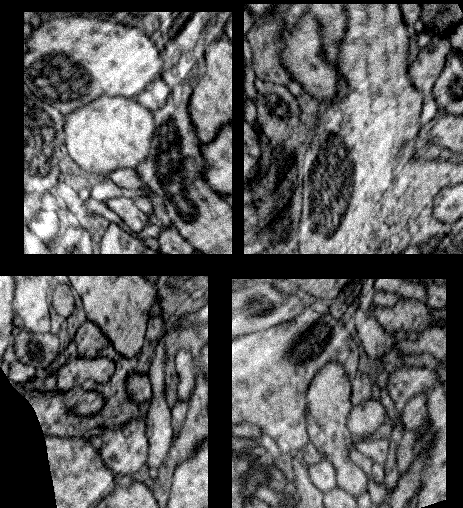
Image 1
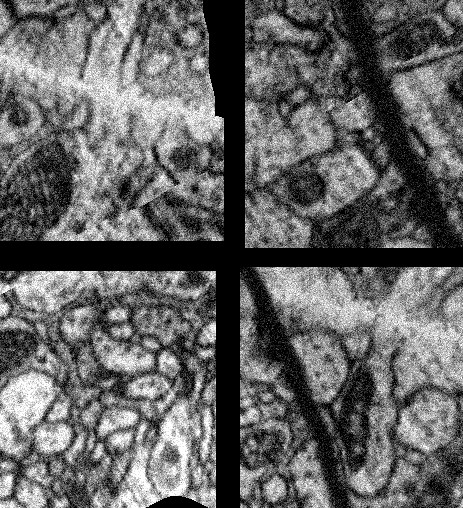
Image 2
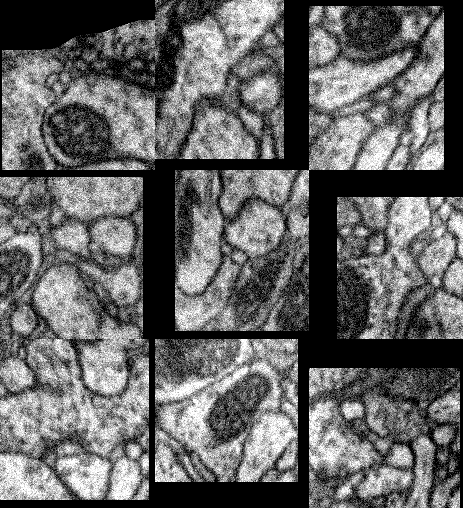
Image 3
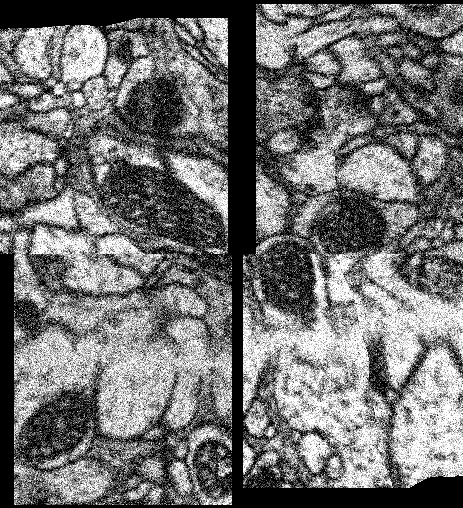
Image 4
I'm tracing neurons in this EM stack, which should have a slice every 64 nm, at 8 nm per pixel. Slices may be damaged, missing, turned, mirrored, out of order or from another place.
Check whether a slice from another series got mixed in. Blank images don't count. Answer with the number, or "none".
none

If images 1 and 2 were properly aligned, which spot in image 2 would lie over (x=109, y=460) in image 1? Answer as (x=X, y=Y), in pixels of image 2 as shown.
(x=331, y=118)

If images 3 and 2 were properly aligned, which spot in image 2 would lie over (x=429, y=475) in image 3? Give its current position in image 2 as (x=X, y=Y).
(x=192, y=379)

